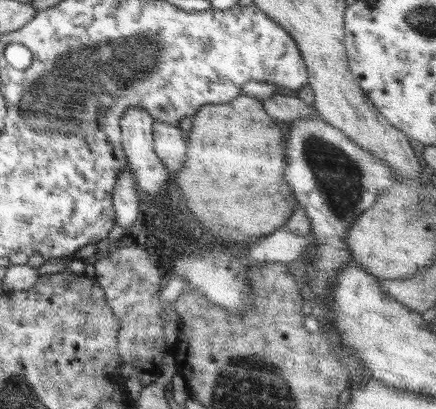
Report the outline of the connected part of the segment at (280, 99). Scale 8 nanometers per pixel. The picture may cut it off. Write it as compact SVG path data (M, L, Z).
M272 95L272 97L262 101L262 106L264 106L268 116L284 120L289 125L292 125L292 122L298 121L298 119L319 116L318 110L312 104L308 105L298 97L287 95Z

